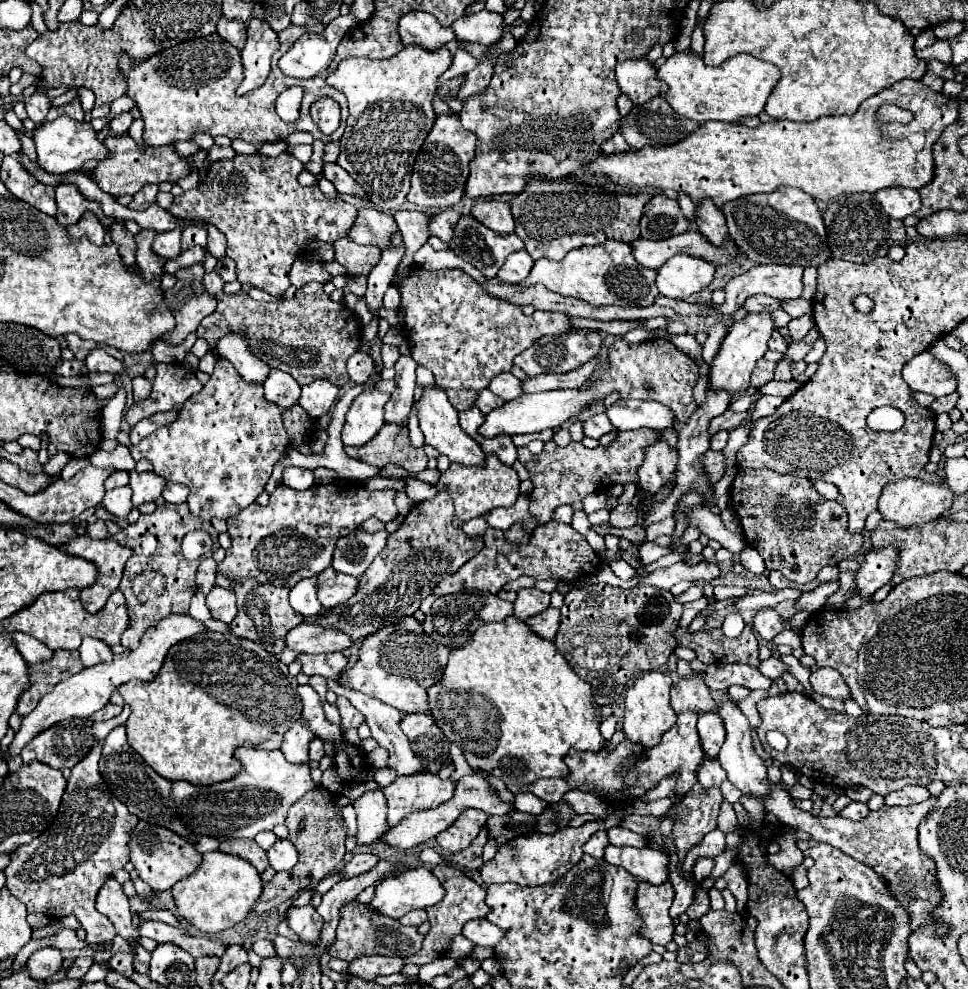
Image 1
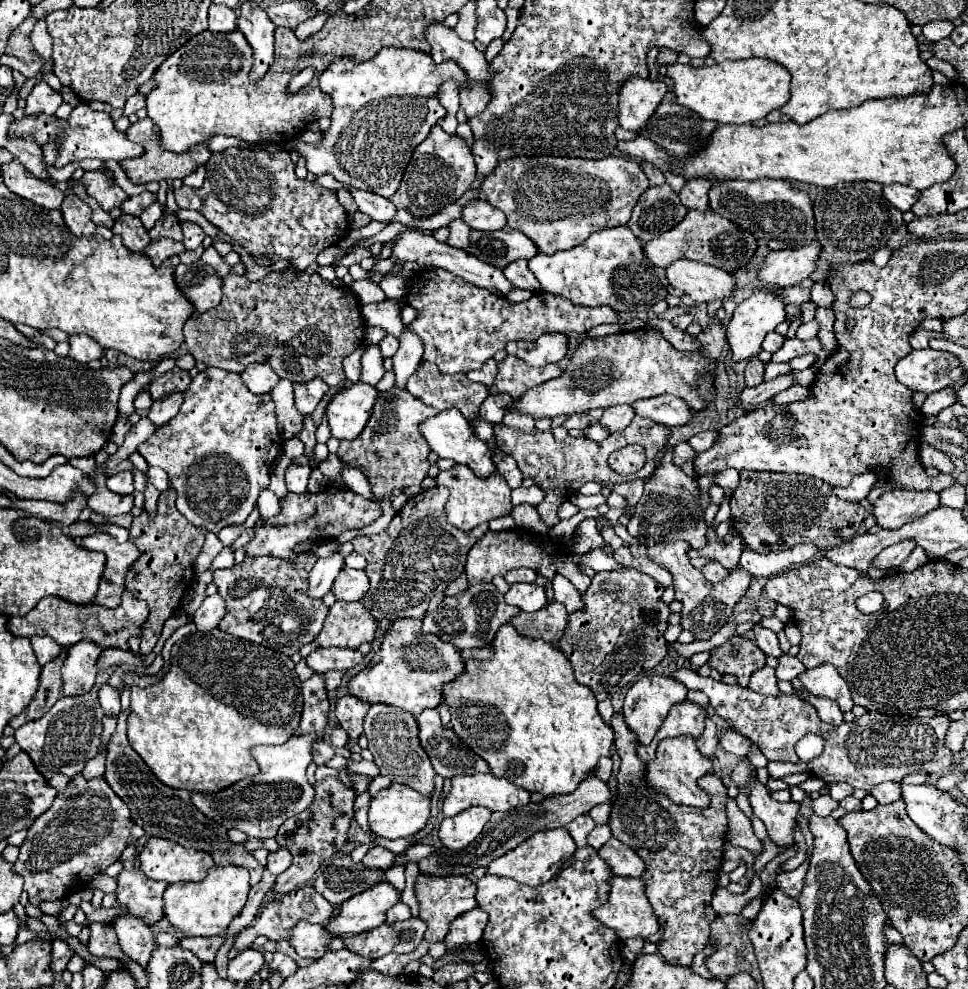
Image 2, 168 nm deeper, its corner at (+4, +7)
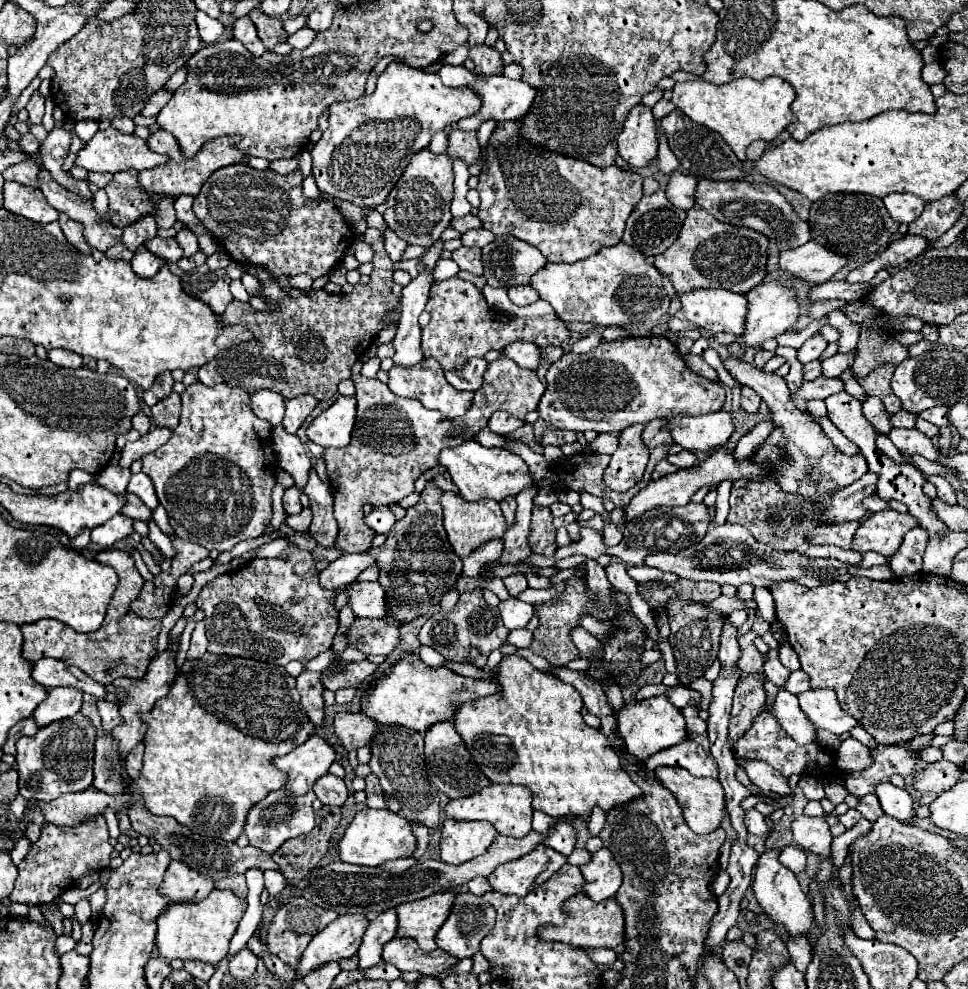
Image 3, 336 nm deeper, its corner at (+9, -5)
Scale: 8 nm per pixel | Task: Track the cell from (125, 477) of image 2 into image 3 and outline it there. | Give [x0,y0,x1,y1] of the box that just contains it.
[122,494,152,522]

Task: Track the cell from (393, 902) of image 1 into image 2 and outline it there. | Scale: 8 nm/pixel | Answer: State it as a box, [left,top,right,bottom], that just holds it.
[329,882,401,936]

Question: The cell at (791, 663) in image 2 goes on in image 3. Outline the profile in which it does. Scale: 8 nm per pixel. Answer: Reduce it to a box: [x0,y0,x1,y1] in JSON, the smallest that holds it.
[786,670,810,694]

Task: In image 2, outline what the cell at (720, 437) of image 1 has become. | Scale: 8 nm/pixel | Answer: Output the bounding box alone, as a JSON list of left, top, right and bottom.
[689,430,719,452]

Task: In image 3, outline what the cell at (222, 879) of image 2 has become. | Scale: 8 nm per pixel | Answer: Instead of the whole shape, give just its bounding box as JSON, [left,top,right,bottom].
[156,890,246,966]

